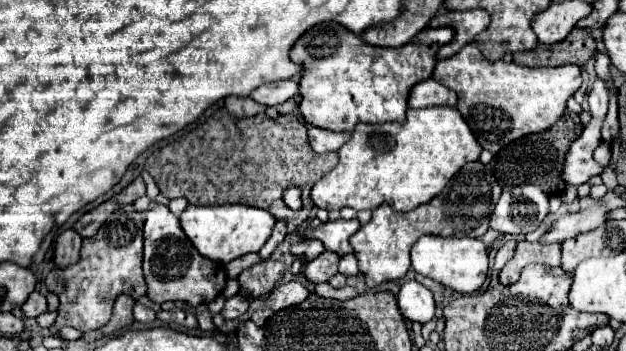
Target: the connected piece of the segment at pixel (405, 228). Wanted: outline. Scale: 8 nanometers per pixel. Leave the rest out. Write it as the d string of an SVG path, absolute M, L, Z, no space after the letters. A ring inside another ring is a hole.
M480 161L466 163L432 201L412 209L412 211L394 211L390 205L382 203L372 211L372 219L362 225L352 237L350 245L358 257L360 271L366 275L366 283L376 287L384 281L400 279L410 267L410 247L424 235L444 235L444 237L482 237L490 225L490 213L502 193L492 169Z

